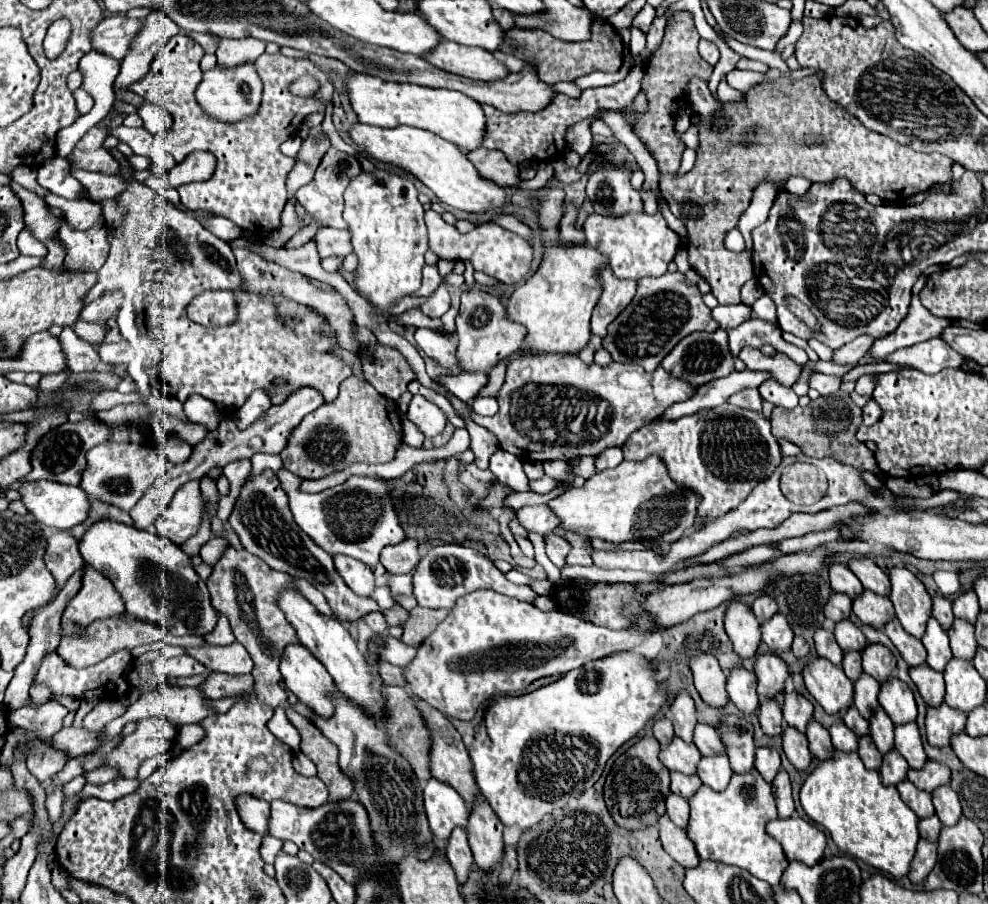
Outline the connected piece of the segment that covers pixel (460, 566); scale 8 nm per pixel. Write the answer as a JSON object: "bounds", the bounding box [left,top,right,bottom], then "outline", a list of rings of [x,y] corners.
{"bounds":[414,544,538,610],"outline":[[[442,544],[442,546],[432,548],[420,560],[414,572],[414,596],[418,600],[418,606],[426,606],[426,608],[448,608],[450,610],[460,596],[466,596],[482,588],[490,588],[504,596],[512,596],[516,600],[524,600],[530,604],[534,604],[538,596],[530,586],[516,586],[510,580],[506,580],[506,576],[484,554],[472,548],[458,546],[458,544]]]}

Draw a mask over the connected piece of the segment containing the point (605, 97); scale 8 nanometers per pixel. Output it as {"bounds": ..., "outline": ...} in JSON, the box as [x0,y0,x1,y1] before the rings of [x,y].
{"bounds":[482,67,644,166],"outline":[[[633,67],[628,76],[612,86],[602,88],[588,88],[580,94],[580,98],[570,98],[562,92],[554,94],[552,102],[538,110],[538,112],[516,112],[516,114],[504,114],[492,106],[482,104],[482,110],[486,114],[486,130],[482,138],[482,146],[486,148],[498,148],[506,154],[508,162],[514,166],[520,166],[522,162],[534,160],[534,162],[552,162],[564,154],[566,148],[566,132],[580,120],[586,120],[594,116],[598,108],[612,108],[620,110],[634,102],[636,94],[641,89],[640,82],[644,75],[643,67]]]}

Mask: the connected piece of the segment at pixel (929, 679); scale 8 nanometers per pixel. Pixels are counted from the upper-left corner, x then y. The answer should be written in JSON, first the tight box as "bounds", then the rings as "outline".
{"bounds":[910,664,944,708],"outline":[[[926,664],[910,668],[910,678],[914,680],[920,696],[932,708],[940,708],[944,702],[944,678],[940,672],[928,668]]]}

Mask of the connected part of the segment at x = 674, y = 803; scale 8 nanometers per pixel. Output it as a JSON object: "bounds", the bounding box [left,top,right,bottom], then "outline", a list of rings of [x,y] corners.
{"bounds":[666,794,690,828],"outline":[[[670,794],[666,800],[666,812],[670,816],[670,820],[678,826],[678,828],[686,828],[688,820],[690,820],[690,808],[688,808],[688,800],[680,798],[676,794]]]}

